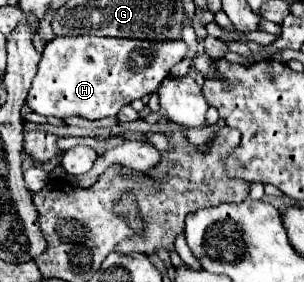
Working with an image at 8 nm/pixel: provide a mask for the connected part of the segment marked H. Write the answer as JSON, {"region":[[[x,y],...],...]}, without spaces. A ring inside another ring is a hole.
{"region":[[[62,36],[46,44],[40,60],[38,74],[28,92],[28,106],[32,112],[42,116],[82,116],[86,120],[100,120],[116,116],[118,110],[136,98],[152,94],[160,82],[170,74],[170,68],[186,56],[184,40],[170,42],[148,42],[148,40],[124,40],[124,38],[102,38],[102,36]]]}

